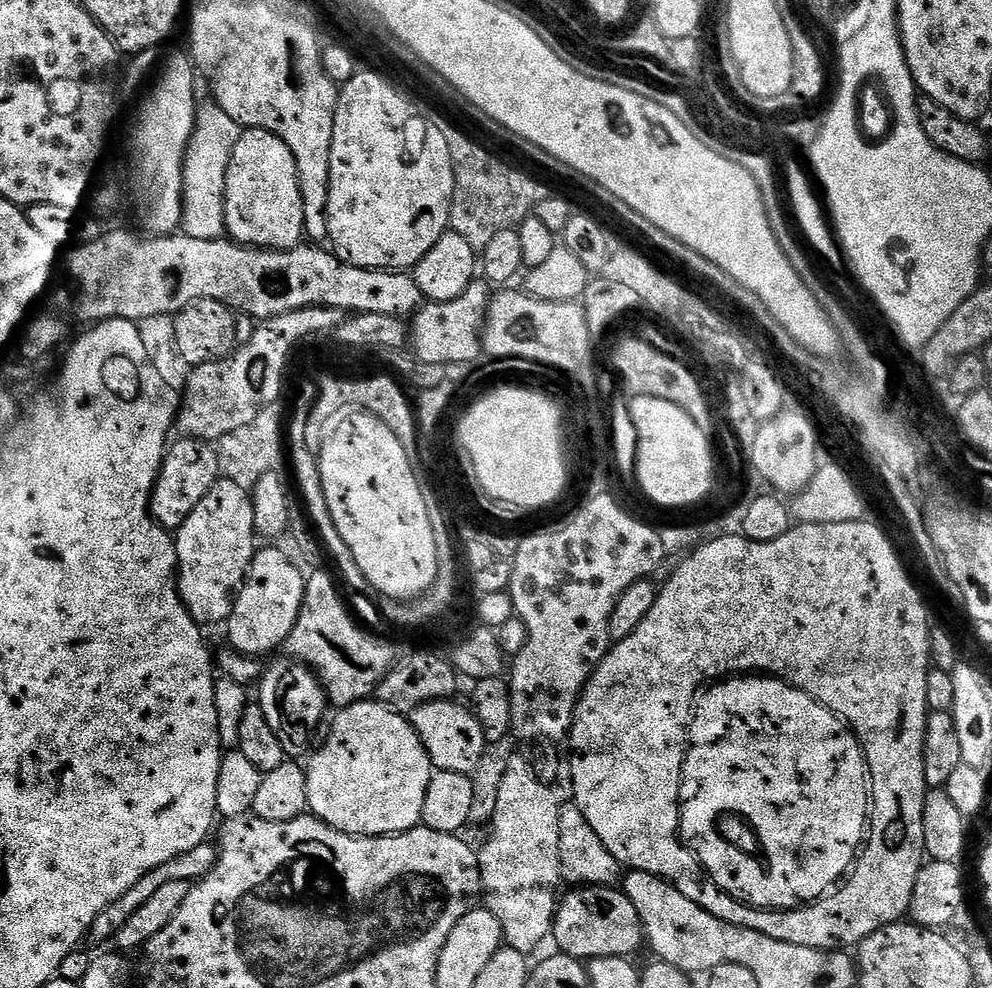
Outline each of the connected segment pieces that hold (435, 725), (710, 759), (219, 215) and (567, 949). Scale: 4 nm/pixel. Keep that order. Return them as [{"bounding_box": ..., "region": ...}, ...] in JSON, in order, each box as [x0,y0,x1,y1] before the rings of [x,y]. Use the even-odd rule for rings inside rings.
[{"bounding_box":[410,699,490,776],"region":[[[455,699],[426,702],[426,706],[418,706],[418,710],[410,713],[410,719],[433,769],[466,776],[475,773],[475,768],[484,760],[484,748],[490,743],[473,709],[456,703]]]},{"bounding_box":[676,668,876,916],"region":[[[728,668],[728,672],[704,676],[692,688],[688,720],[684,720],[684,756],[680,756],[680,776],[676,776],[676,844],[692,856],[692,864],[700,868],[700,876],[720,896],[728,896],[732,904],[740,904],[748,912],[764,912],[764,916],[812,912],[812,908],[836,900],[844,888],[852,888],[852,880],[856,880],[856,872],[860,872],[860,864],[864,864],[864,856],[872,848],[872,836],[876,836],[876,772],[872,772],[872,760],[868,760],[860,728],[840,708],[832,708],[828,700],[820,700],[816,692],[808,692],[804,684],[796,684],[796,680],[788,680],[784,672],[772,672],[772,668]]]},{"bounding_box":[182,102,242,240],"region":[[[207,102],[208,104],[201,103],[196,109],[196,125],[192,131],[192,137],[188,143],[188,153],[184,155],[184,218],[182,221],[183,235],[190,238],[206,238],[207,240],[221,239],[227,233],[228,226],[226,224],[226,210],[224,209],[224,179],[226,178],[226,170],[228,163],[232,157],[232,148],[238,146],[238,138],[242,131],[241,125],[234,122],[234,118],[230,118],[230,114],[226,114],[226,110],[222,110],[222,106],[218,106],[214,102]]]},{"bounding_box":[552,886,646,962],"region":[[[576,886],[571,889],[572,893],[568,897],[565,895],[563,899],[559,901],[556,909],[556,921],[552,924],[552,936],[561,953],[566,956],[572,956],[575,960],[581,962],[587,962],[589,960],[597,960],[598,958],[606,958],[607,956],[622,956],[625,958],[631,957],[631,952],[636,952],[645,943],[646,937],[644,935],[644,927],[642,922],[638,918],[638,910],[634,910],[634,902],[630,902],[630,898],[619,887],[616,886]]]}]

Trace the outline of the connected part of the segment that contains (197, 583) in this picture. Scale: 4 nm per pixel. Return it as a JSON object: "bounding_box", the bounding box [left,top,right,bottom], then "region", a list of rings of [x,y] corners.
{"bounding_box":[175,478,258,626],"region":[[[222,478],[210,490],[210,494],[206,494],[206,498],[202,498],[202,502],[194,506],[194,514],[190,514],[190,518],[186,518],[186,522],[182,522],[182,526],[175,529],[180,597],[184,599],[188,612],[201,626],[223,625],[230,618],[233,603],[240,589],[244,587],[245,580],[248,579],[248,568],[258,551],[252,499],[249,489],[240,486],[238,481]]]}

